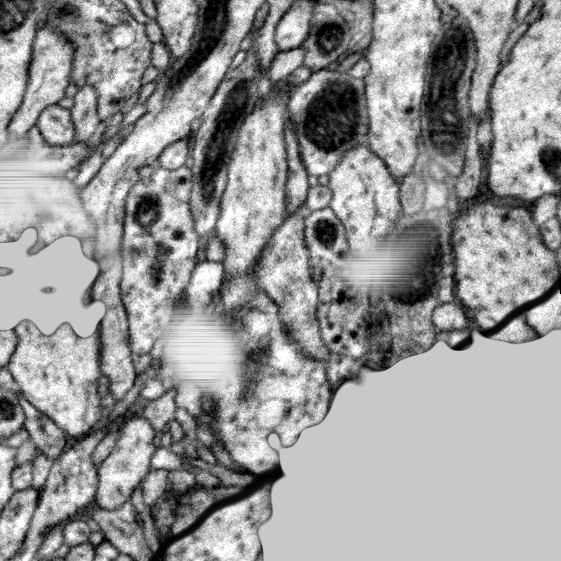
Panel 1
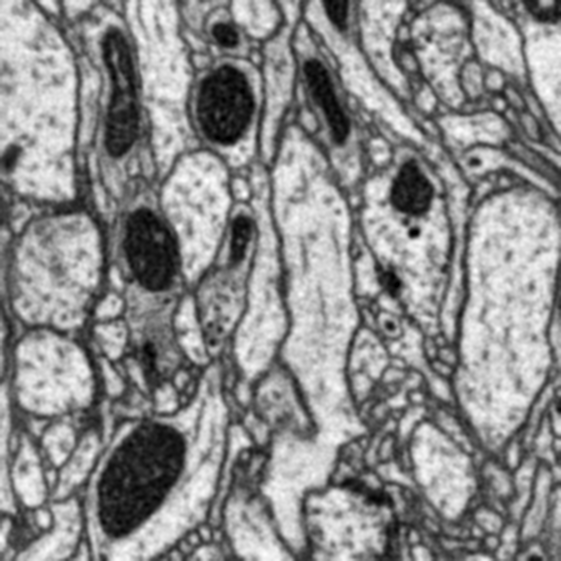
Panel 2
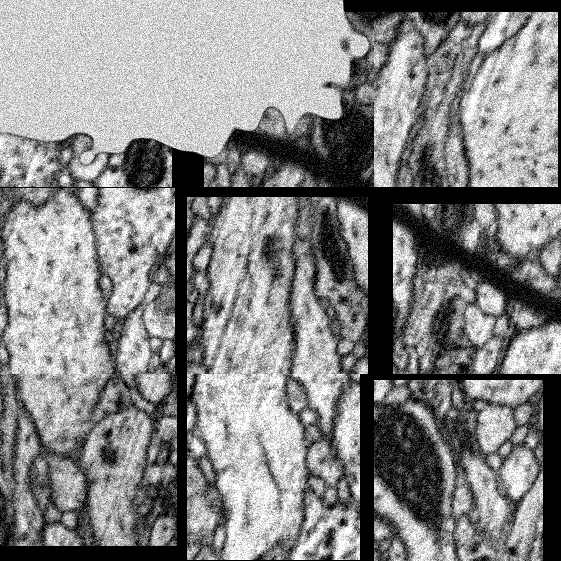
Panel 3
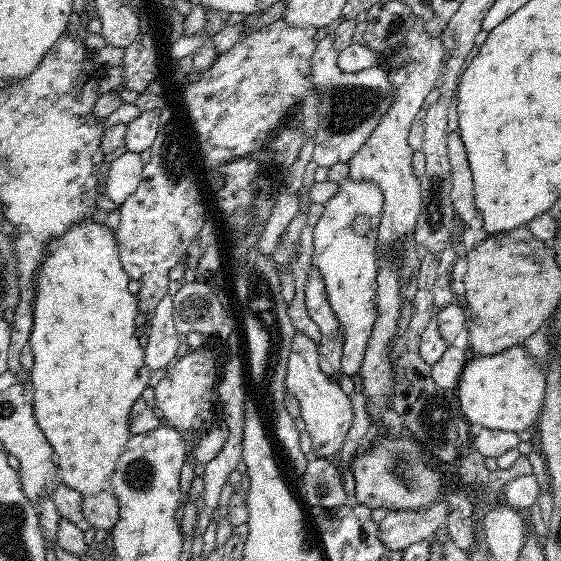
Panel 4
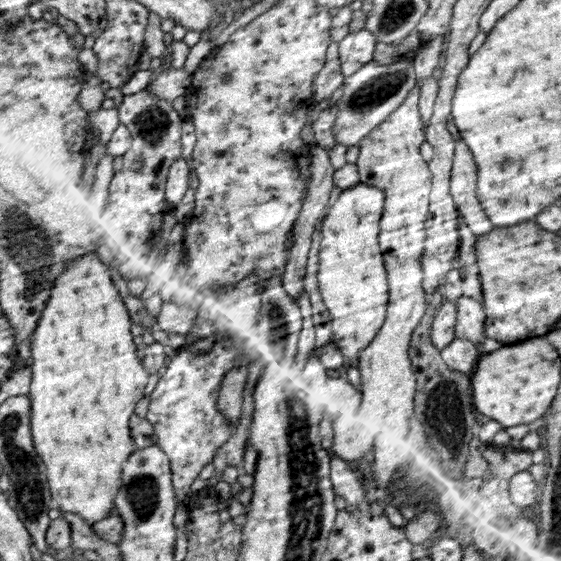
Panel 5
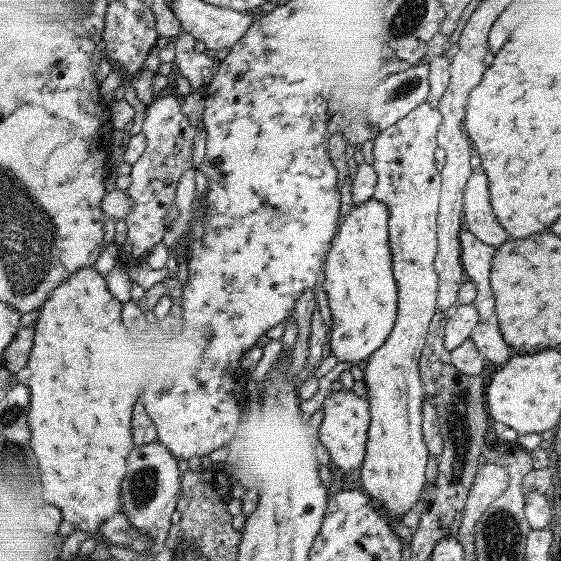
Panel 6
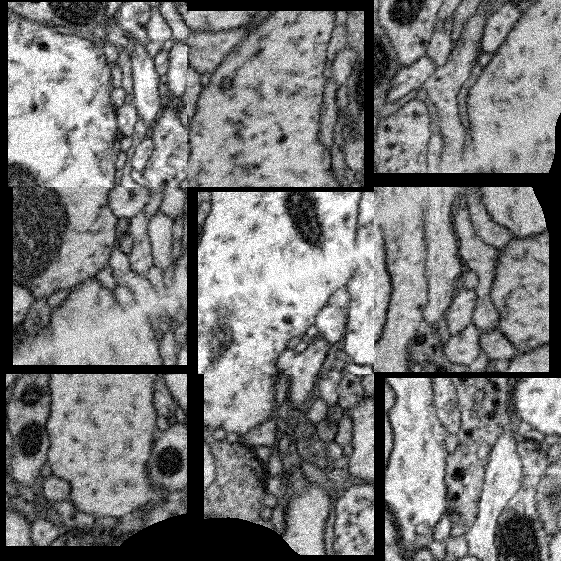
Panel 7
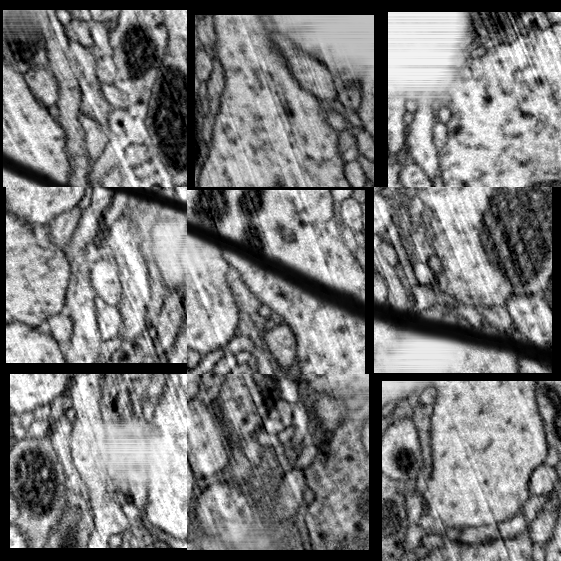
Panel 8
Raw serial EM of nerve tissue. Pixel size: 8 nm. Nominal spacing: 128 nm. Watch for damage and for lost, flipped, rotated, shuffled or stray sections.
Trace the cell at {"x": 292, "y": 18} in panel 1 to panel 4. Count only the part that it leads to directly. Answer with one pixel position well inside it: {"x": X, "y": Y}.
{"x": 319, "y": 3}

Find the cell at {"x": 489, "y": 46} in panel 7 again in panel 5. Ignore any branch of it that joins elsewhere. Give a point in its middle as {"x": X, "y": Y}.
{"x": 503, "y": 3}

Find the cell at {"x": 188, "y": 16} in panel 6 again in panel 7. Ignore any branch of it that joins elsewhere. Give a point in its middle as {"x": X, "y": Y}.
{"x": 205, "y": 50}

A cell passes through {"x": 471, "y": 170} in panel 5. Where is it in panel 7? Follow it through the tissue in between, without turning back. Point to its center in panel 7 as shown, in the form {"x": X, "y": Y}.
{"x": 486, "y": 228}

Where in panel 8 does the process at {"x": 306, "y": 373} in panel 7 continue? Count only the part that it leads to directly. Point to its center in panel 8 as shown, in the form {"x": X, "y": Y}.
{"x": 279, "y": 341}

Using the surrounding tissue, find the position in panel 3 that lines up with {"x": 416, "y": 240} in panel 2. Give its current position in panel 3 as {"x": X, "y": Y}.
{"x": 138, "y": 224}

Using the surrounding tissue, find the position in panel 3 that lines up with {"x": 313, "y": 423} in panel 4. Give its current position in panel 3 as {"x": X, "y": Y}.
{"x": 318, "y": 400}

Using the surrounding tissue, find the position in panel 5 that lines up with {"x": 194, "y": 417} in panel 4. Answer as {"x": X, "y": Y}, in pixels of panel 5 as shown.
{"x": 183, "y": 430}

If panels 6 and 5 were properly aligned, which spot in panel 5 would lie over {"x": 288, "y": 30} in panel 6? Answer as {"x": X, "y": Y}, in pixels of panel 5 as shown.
{"x": 280, "y": 24}

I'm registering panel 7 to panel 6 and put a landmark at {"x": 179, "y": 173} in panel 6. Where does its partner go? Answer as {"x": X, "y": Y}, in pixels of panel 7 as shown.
{"x": 179, "y": 179}

